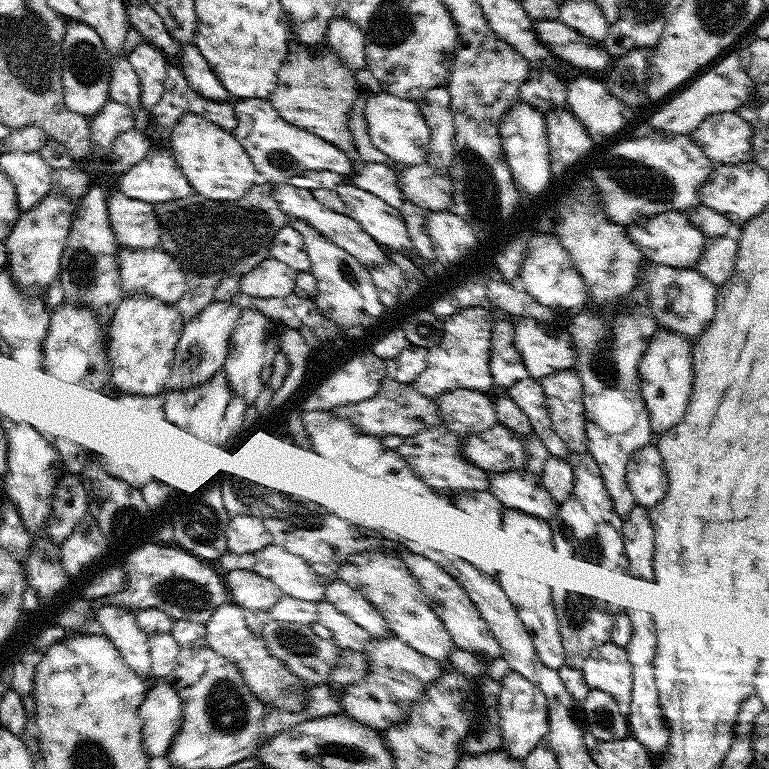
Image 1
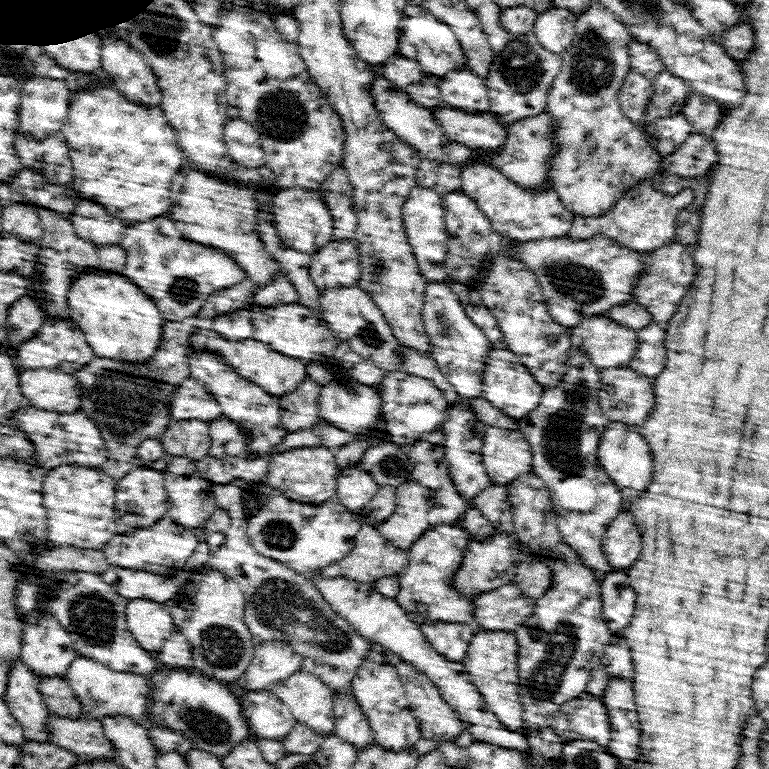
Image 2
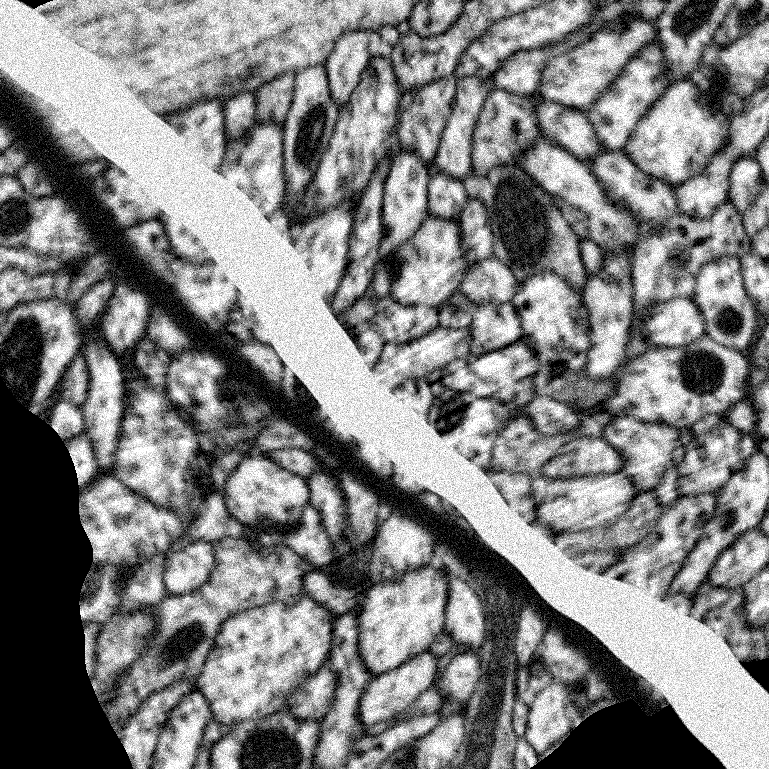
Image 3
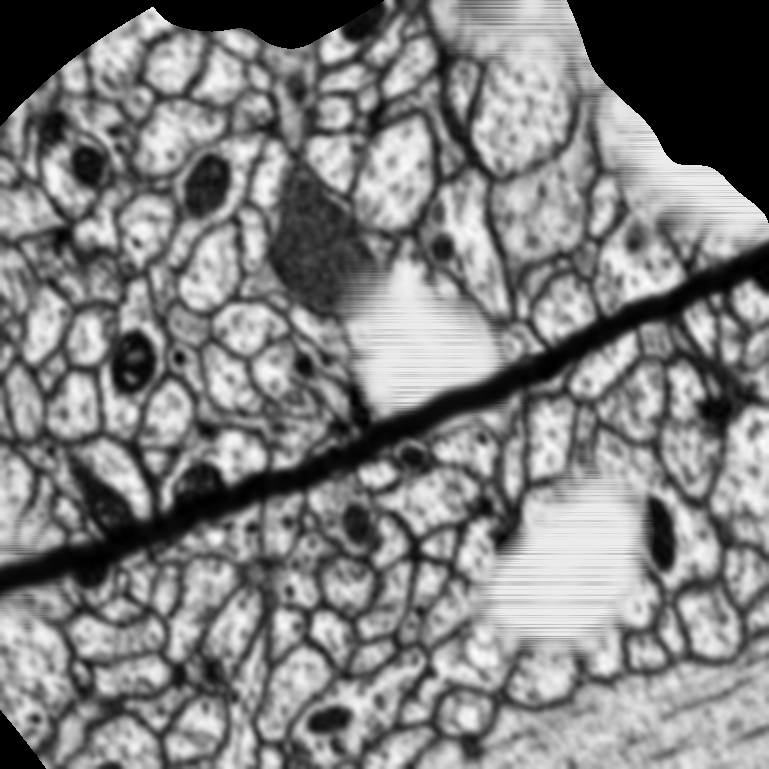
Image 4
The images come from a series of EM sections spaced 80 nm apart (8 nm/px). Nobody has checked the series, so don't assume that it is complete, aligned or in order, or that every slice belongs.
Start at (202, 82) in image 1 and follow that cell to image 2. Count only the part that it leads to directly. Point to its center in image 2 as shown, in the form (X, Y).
(93, 224)

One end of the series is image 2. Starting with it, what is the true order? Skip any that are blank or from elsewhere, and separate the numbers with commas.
2, 1, 4, 3

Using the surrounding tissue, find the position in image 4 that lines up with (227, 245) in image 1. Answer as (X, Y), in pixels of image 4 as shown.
(316, 268)

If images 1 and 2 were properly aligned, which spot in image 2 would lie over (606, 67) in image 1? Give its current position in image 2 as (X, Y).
(492, 144)

